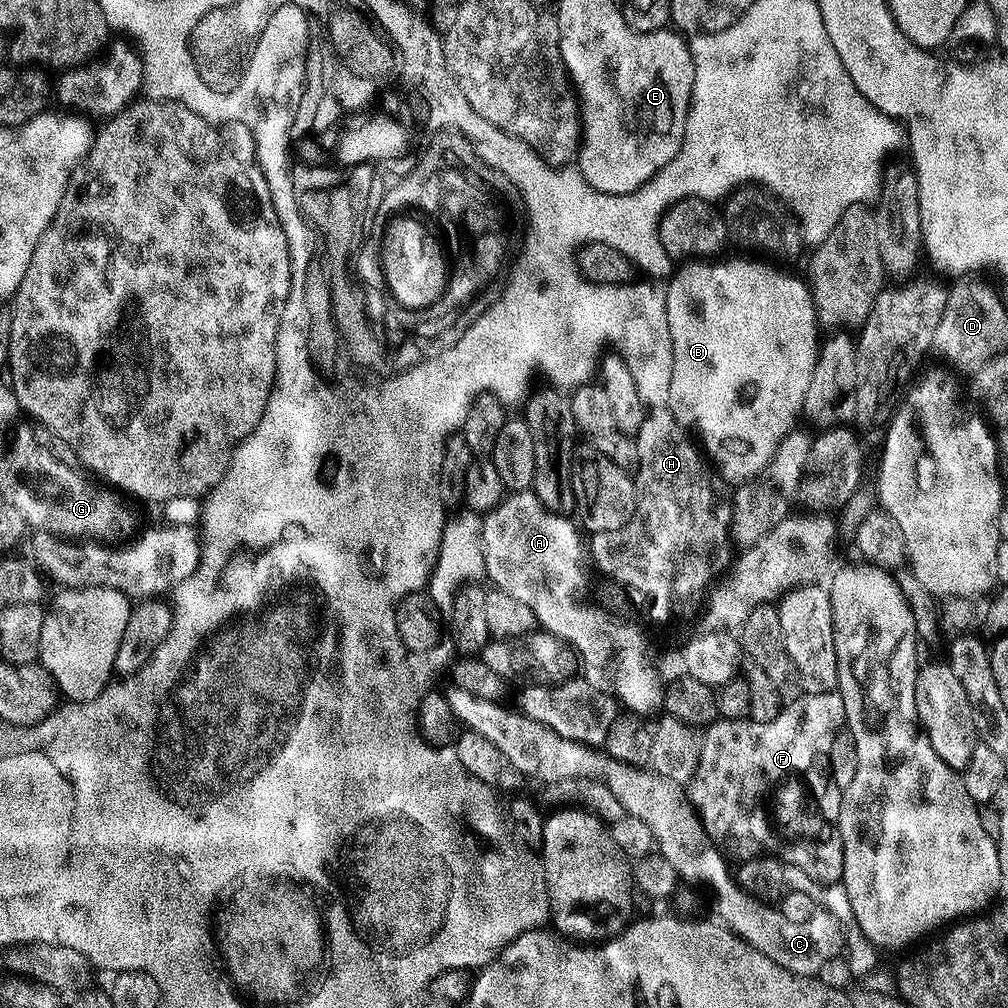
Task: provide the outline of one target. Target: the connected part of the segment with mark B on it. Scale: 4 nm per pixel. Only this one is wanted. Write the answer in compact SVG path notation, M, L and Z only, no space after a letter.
M744 259L748 260L728 260L725 264L712 264L716 262L685 263L681 267L685 268L669 282L668 288L666 287L664 292L666 318L670 326L670 342L674 350L674 370L670 374L670 394L666 407L674 414L674 418L680 425L693 433L696 431L700 435L701 441L699 440L699 443L702 445L707 459L714 465L719 479L721 481L733 480L733 485L736 486L753 480L772 461L772 456L778 450L780 443L787 438L789 432L797 427L796 416L798 420L806 398L806 386L810 386L810 374L814 370L818 351L818 339L816 340L818 321L807 283L801 277L799 280L796 276L787 276L786 273L779 272L776 268L770 268L766 265L769 263L755 264L752 261L755 259Z

